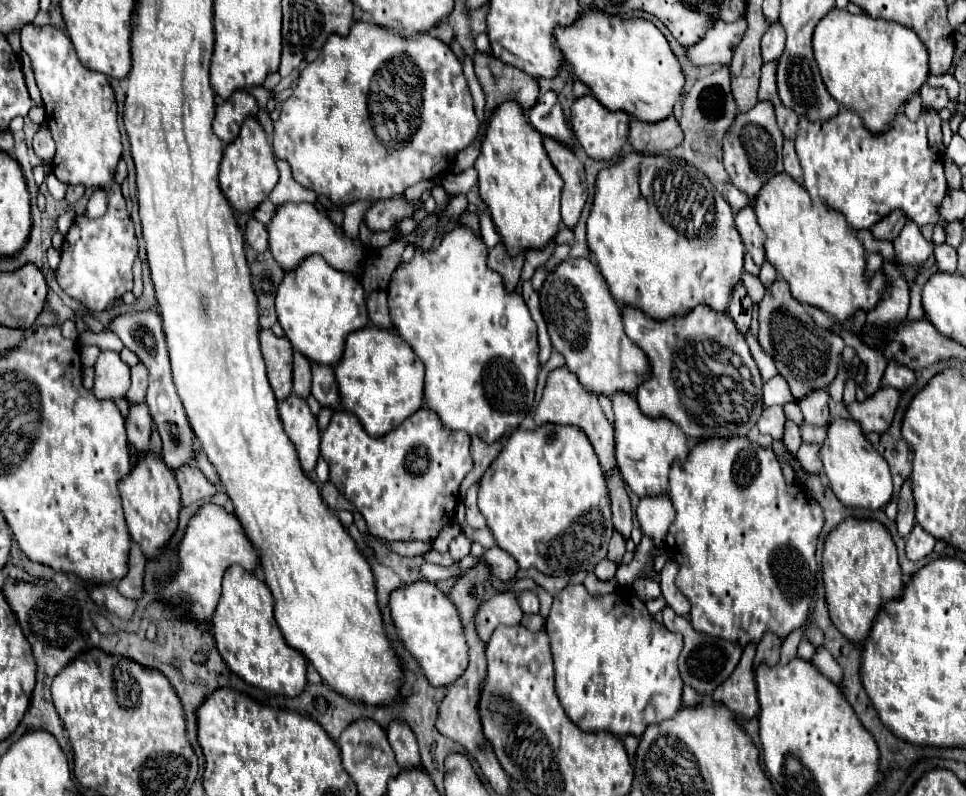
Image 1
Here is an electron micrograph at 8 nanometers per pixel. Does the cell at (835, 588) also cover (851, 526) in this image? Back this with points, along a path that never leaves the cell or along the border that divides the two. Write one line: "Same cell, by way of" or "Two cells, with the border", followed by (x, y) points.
Same cell, by way of (838, 589), (843, 552)

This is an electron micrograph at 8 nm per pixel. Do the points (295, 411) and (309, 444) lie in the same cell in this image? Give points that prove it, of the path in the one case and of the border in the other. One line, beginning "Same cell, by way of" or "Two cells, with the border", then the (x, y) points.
Same cell, by way of (302, 428)

